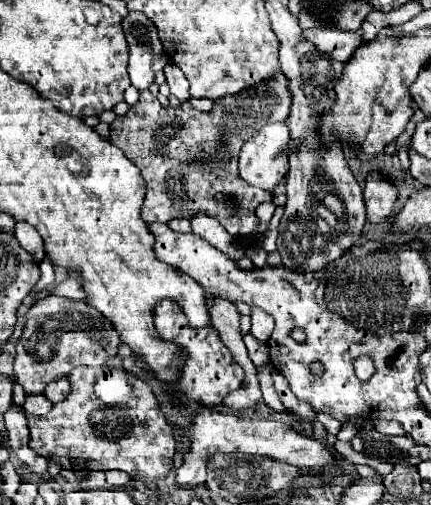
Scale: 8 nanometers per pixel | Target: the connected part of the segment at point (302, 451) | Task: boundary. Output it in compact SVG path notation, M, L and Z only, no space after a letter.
M199 409L191 421L189 437L191 437L189 451L183 457L183 465L177 469L177 483L181 487L195 487L205 483L207 469L199 469L199 463L205 465L205 461L215 453L263 455L279 463L291 463L303 469L321 469L325 465L337 465L337 459L325 449L323 443L319 443L313 437L301 435L299 431L295 431L283 421L273 421L273 419L253 417L243 421L243 417L237 417L237 415L223 415L209 409Z

